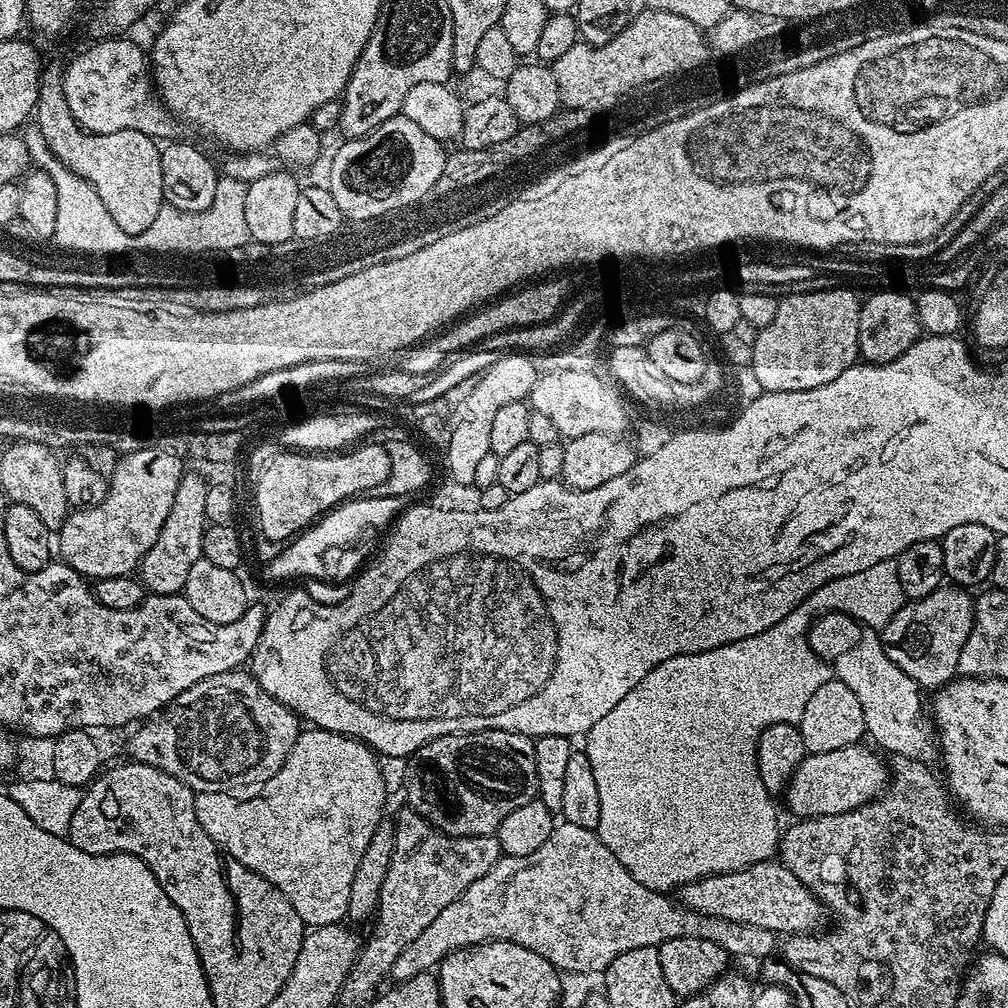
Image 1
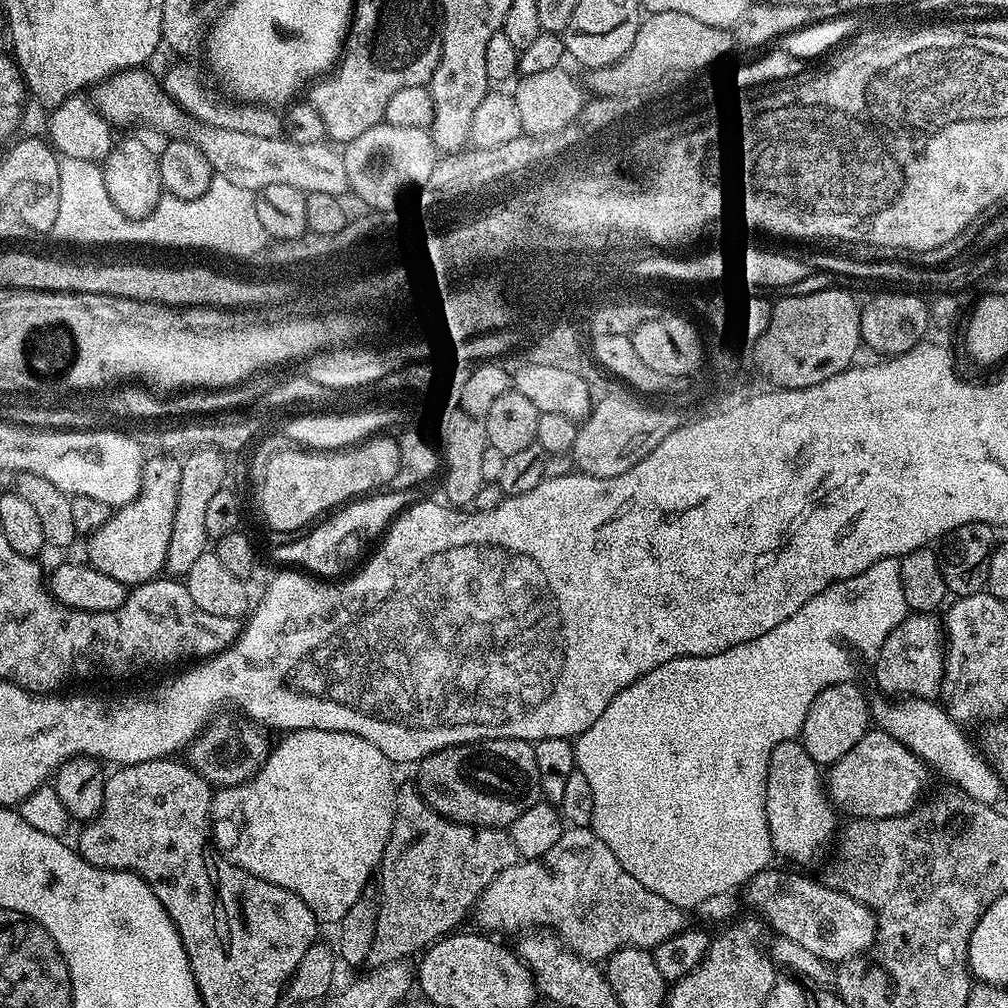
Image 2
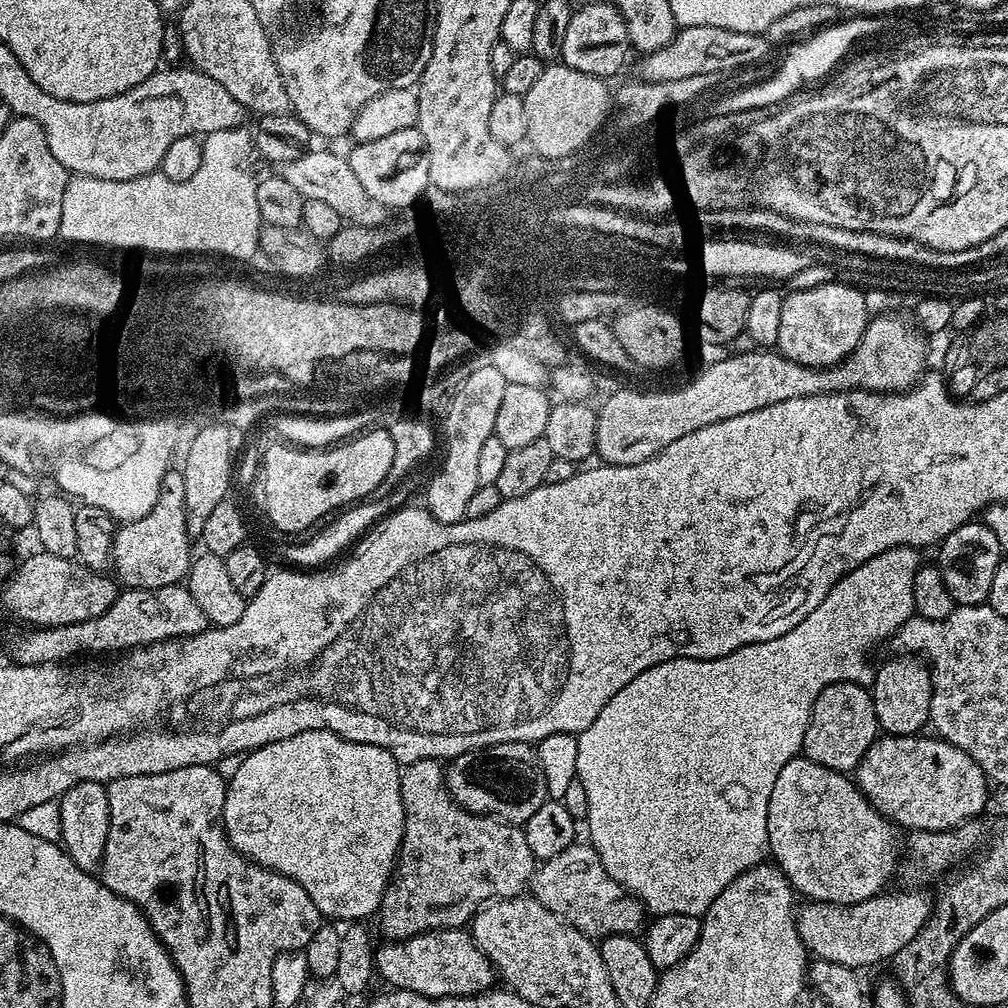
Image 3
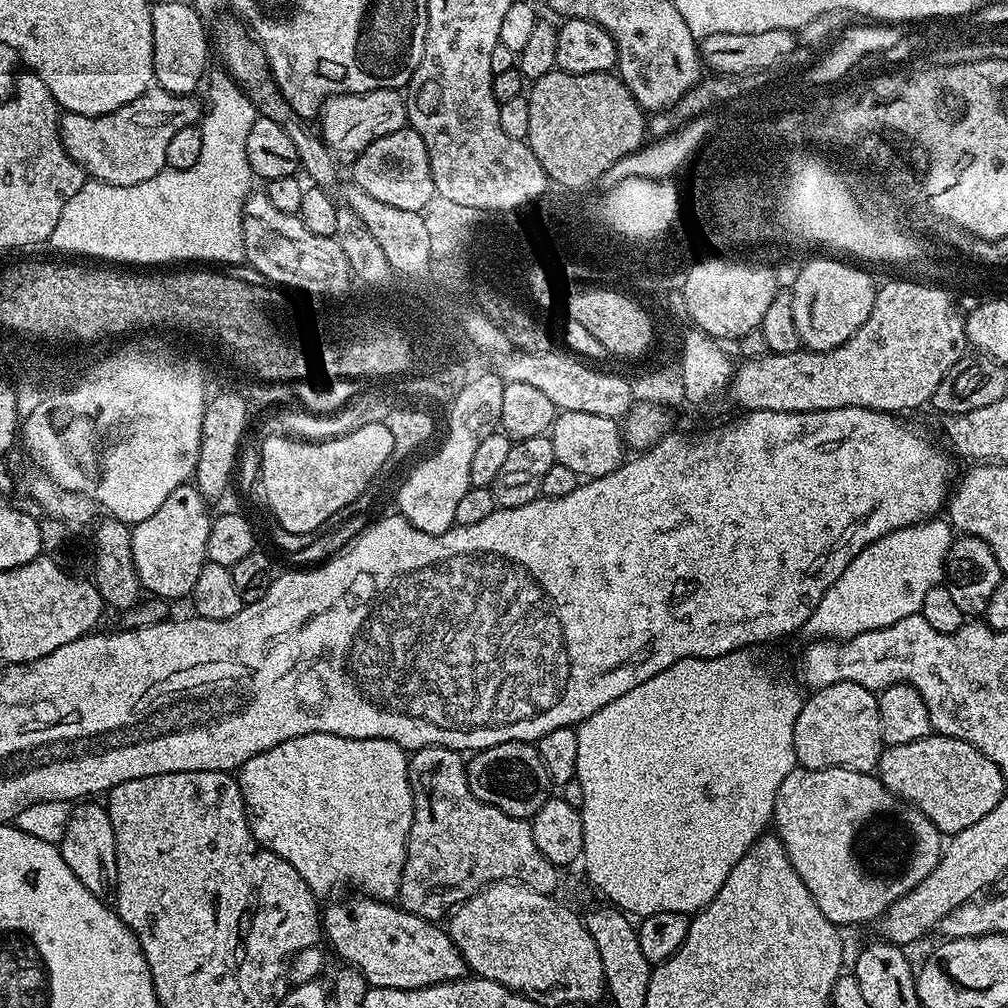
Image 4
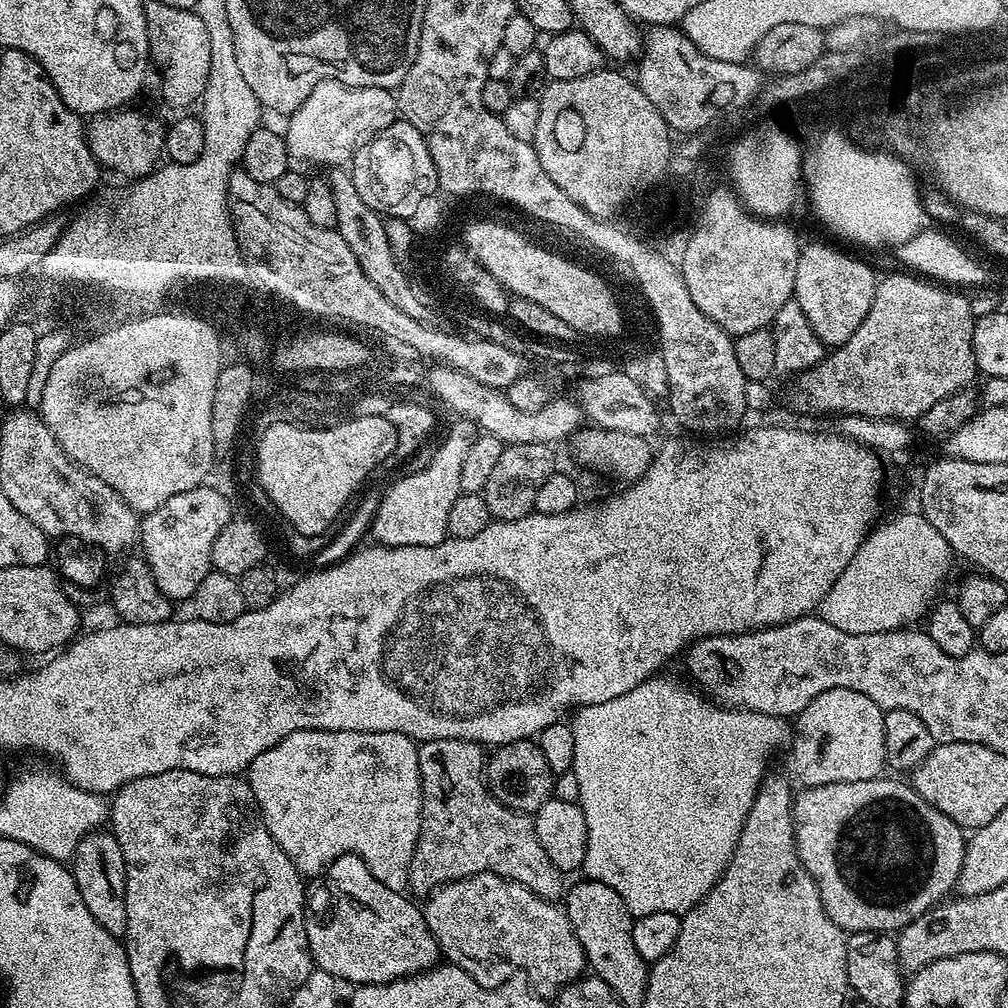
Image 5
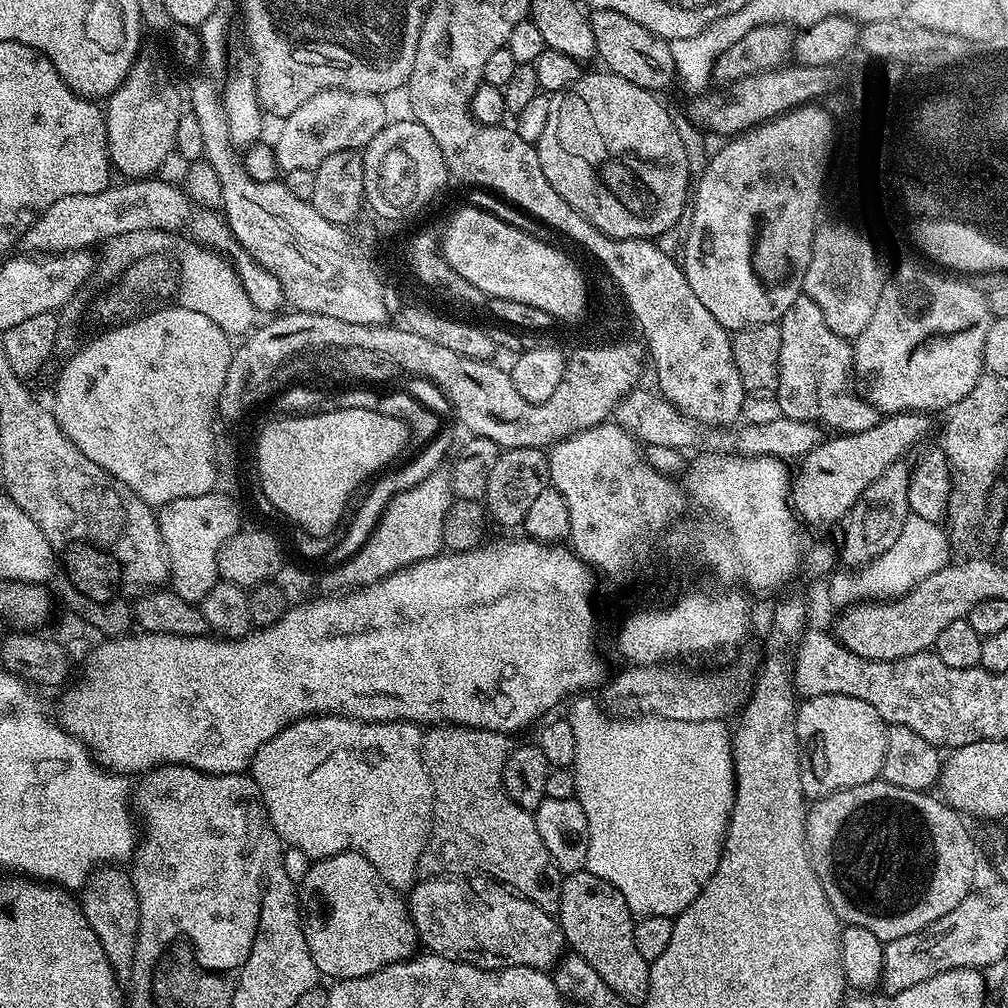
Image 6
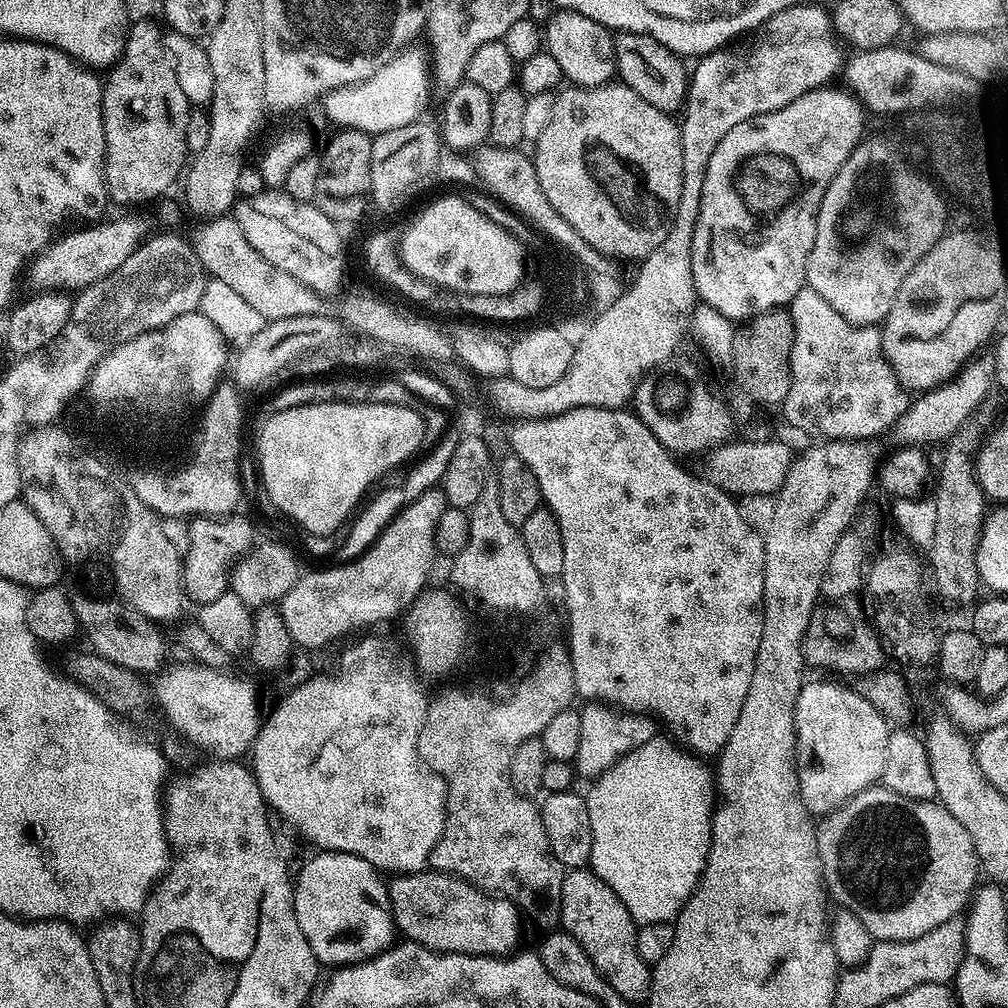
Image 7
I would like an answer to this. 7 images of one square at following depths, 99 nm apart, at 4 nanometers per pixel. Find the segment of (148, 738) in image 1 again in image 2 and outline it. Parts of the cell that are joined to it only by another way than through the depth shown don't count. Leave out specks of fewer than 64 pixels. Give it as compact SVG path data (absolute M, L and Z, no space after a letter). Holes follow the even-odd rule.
M247 718L239 719L217 719L209 723L186 749L188 767L194 769L203 780L217 789L245 784L264 765L270 751L269 733L261 725Z

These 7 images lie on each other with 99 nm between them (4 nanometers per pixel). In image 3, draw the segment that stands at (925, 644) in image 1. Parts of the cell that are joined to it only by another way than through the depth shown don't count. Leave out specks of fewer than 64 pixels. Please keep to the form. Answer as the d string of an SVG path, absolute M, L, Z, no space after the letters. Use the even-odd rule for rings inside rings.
M900 654L897 660L888 660L875 669L870 691L876 722L881 733L890 736L914 736L923 724L929 723L930 698L932 697L932 673L927 663L916 654Z

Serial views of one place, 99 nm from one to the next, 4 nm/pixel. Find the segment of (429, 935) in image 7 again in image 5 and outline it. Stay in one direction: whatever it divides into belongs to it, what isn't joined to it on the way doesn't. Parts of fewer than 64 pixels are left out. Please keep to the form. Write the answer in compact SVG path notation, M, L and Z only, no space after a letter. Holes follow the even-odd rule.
M476 872L466 880L451 880L449 884L436 888L423 901L422 911L430 934L434 934L438 942L441 957L449 964L460 965L474 982L484 988L497 988L509 979L508 968L517 968L525 972L520 974L532 985L533 992L552 998L562 986L585 975L584 947L578 942L578 934L574 934L574 926L570 926L567 911L559 903L544 900L526 886L493 872Z

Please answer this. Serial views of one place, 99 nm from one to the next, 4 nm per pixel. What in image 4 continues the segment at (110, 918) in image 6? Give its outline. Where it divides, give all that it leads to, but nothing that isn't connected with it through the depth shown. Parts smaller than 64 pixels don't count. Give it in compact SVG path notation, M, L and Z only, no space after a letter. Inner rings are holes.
M80 802L76 808L67 813L66 834L58 845L62 858L66 858L66 866L74 870L78 882L86 886L96 896L104 898L115 889L118 878L118 850L114 842L114 826L110 822L110 814L103 803Z

